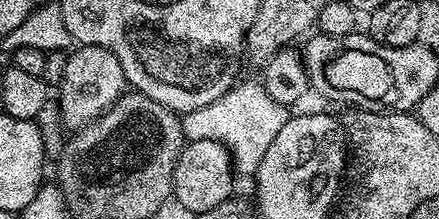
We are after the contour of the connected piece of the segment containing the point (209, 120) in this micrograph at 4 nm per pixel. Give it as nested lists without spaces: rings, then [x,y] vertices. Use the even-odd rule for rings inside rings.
[[[237,82],[218,101],[210,101],[210,105],[202,105],[202,109],[194,109],[183,116],[185,140],[209,139],[218,141],[232,154],[232,166],[248,177],[255,176],[262,157],[266,157],[266,149],[270,149],[270,141],[278,137],[278,129],[290,117],[289,108],[283,107],[270,93],[266,93],[263,82]]]

